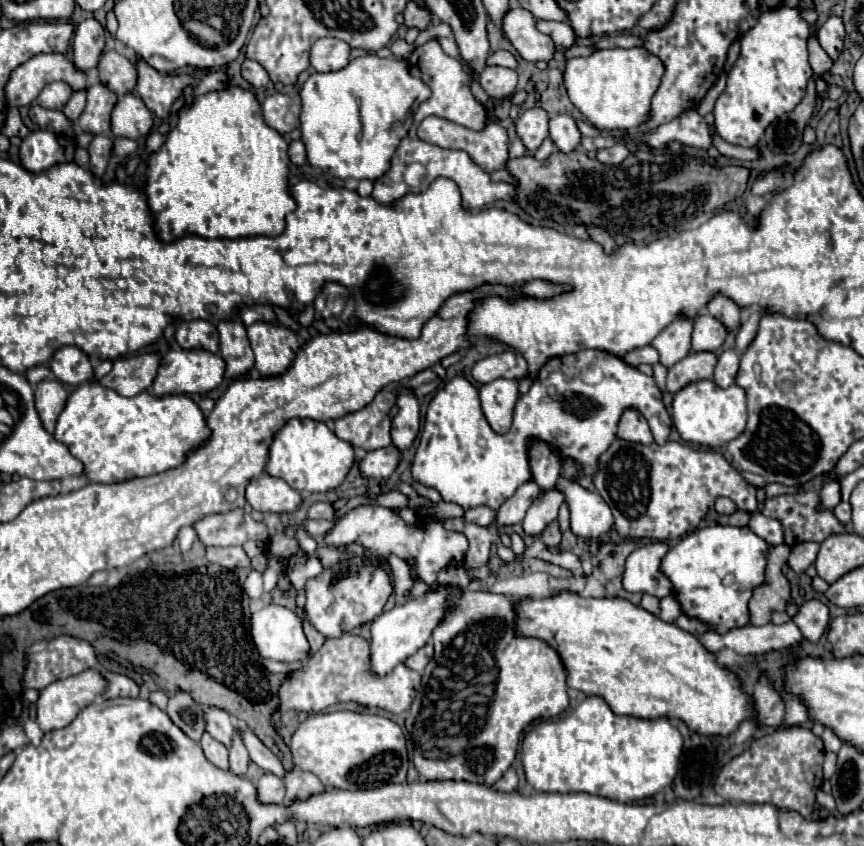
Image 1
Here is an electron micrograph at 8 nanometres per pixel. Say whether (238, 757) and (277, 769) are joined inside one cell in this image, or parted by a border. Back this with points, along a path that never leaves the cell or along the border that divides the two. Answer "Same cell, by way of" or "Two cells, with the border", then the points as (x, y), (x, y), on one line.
Two cells, with the border (236, 731), (239, 731), (241, 733), (241, 736), (243, 737), (243, 742), (245, 743), (247, 752), (250, 756), (250, 761)

